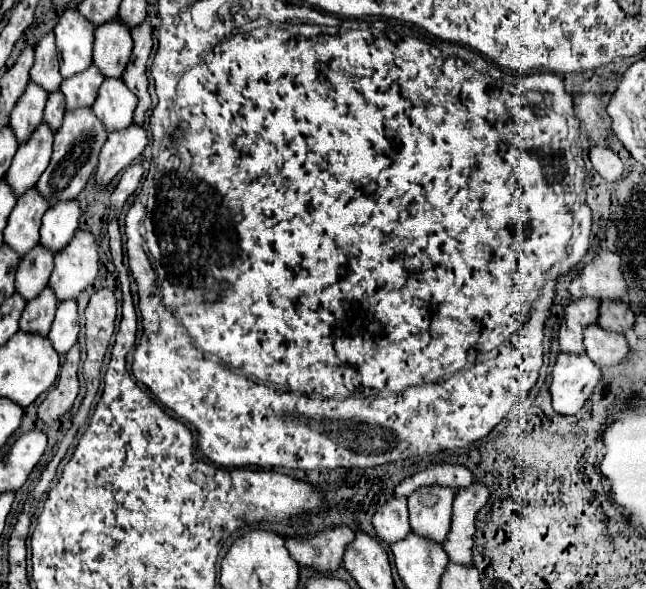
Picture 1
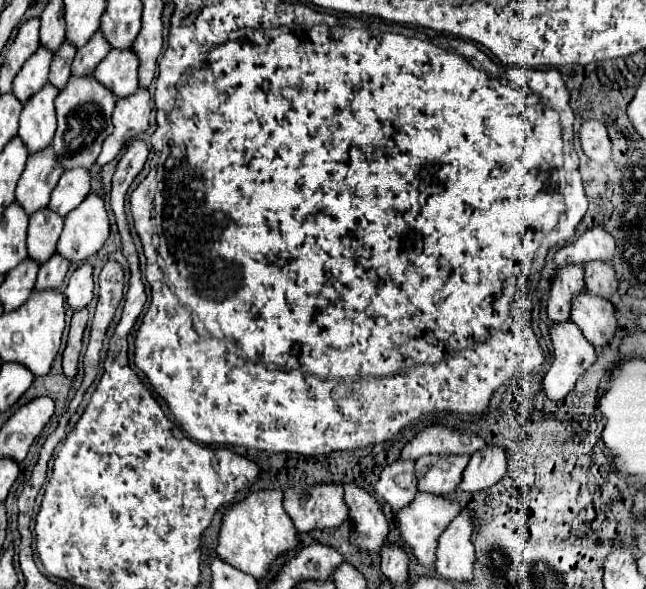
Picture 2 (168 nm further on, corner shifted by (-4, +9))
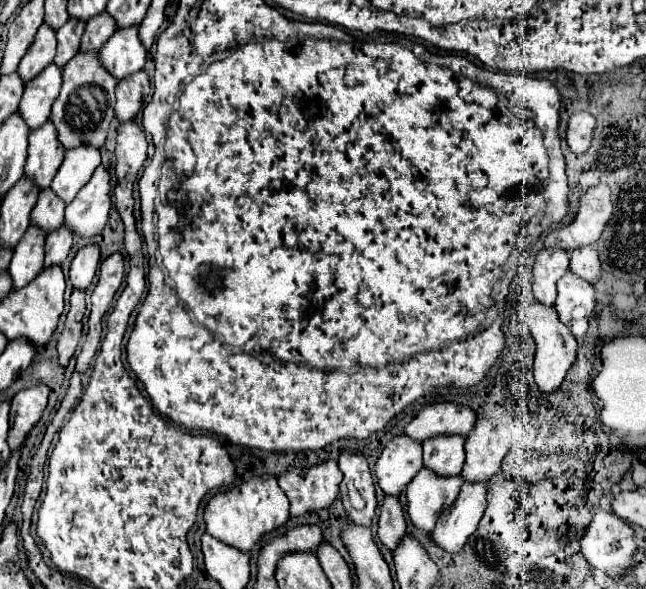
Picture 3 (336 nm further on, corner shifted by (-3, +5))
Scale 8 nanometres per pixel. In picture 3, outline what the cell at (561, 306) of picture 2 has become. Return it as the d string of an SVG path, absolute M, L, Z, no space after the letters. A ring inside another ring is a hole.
M542 249L532 267L532 291L534 297L544 305L554 305L556 281L566 275L570 255L564 249Z

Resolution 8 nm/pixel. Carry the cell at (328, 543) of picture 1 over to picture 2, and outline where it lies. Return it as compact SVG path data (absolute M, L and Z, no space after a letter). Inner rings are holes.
M315 485L305 495L297 491L285 491L283 507L297 533L341 527L349 521L349 509L345 505L341 485Z

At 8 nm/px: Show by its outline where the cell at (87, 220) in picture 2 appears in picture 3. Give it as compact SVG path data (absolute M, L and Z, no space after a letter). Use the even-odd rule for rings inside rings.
M100 165L92 179L78 191L74 201L66 205L66 223L82 239L100 235L110 211L110 173Z

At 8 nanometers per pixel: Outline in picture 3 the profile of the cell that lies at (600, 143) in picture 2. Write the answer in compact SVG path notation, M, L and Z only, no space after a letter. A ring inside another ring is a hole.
M572 113L568 119L566 127L566 141L570 151L574 153L584 153L590 147L592 141L592 131L594 131L596 119L590 113Z

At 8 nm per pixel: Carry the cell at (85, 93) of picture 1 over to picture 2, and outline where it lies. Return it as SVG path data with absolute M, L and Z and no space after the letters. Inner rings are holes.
M97 31L95 37L91 37L91 41L77 51L75 61L71 65L71 73L75 77L89 77L89 75L93 75L95 67L103 61L103 57L107 57L109 51L111 51L111 45L107 45L107 41L101 35L101 31Z

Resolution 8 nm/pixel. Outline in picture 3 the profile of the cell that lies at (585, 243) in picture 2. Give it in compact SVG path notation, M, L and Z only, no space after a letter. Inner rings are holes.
M604 183L592 185L582 197L576 217L570 225L554 229L546 235L546 249L560 247L564 251L572 251L582 245L594 245L608 219L612 217L612 205L610 205L610 189Z

